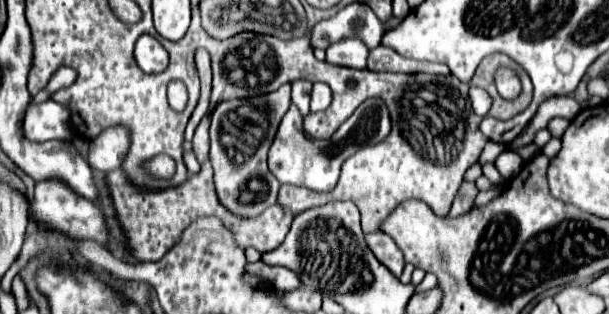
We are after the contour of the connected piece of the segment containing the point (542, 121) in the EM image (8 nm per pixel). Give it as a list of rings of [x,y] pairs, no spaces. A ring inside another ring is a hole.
[[[561,95],[561,97],[551,97],[547,101],[543,101],[535,113],[535,117],[529,121],[529,125],[521,131],[521,135],[509,145],[513,151],[519,151],[521,147],[533,143],[535,133],[541,129],[547,129],[549,121],[553,117],[565,117],[565,119],[573,119],[579,113],[579,103],[569,97],[569,95]]]

